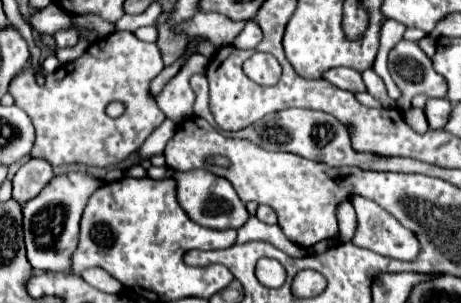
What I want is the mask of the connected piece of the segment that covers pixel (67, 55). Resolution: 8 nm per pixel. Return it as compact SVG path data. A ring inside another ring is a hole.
M80 38L80 42L74 46L74 48L66 48L66 50L58 50L58 54L56 54L56 58L60 60L60 64L66 64L66 62L72 62L72 60L76 60L84 50L88 48L88 44L86 44L86 40L82 40Z

